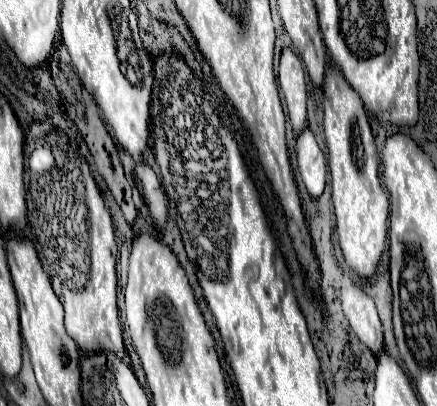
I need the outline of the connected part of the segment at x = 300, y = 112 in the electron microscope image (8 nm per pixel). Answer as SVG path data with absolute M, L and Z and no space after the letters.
M284 48L280 56L280 68L278 68L278 84L286 100L288 118L296 134L306 126L306 78L302 60L290 50Z

